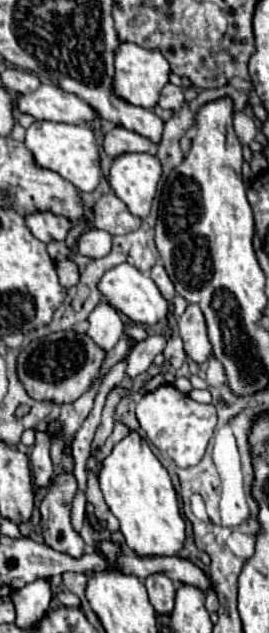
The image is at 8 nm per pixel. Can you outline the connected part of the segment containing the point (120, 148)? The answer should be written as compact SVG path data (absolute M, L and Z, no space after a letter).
M116 126L112 132L104 136L104 152L110 158L118 158L130 152L156 154L156 146L150 140L144 140L144 136L136 136L136 132L128 132L126 128Z

